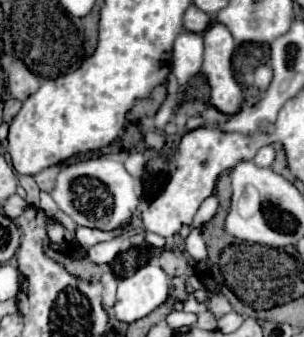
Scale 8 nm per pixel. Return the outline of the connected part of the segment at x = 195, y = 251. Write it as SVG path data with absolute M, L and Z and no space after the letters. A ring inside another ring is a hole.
M192 229L192 235L188 235L186 243L188 243L190 239L192 239L192 253L190 253L190 257L192 257L194 261L198 261L198 263L206 261L206 259L208 259L208 249L206 249L206 243L204 243L204 239L202 239L202 233L200 233L198 229Z

